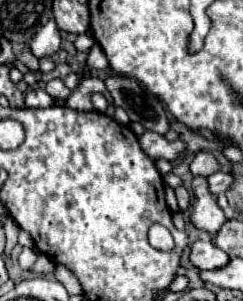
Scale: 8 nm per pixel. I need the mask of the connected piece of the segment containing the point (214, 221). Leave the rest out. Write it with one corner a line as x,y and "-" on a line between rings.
194,176
192,178
192,192
194,192
194,210
190,214
190,220
206,232
218,232
220,226
226,222
224,212
216,204
214,194
210,194
206,186
206,176

